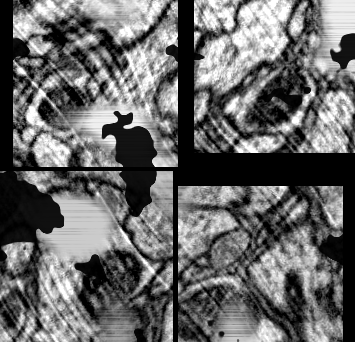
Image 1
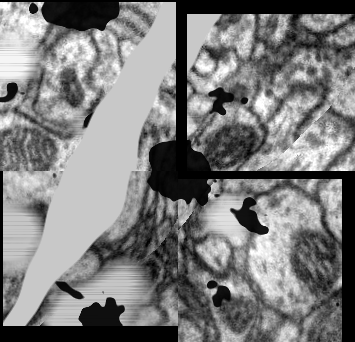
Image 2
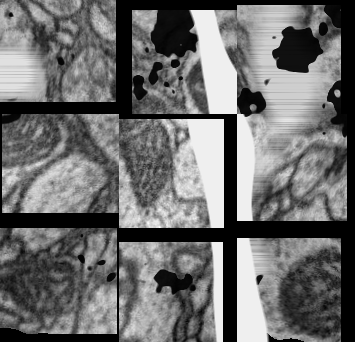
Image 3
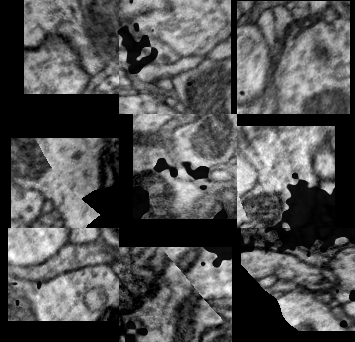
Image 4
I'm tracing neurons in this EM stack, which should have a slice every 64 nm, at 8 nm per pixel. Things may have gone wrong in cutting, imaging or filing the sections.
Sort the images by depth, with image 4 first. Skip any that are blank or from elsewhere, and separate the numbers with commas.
4, 3, 1, 2

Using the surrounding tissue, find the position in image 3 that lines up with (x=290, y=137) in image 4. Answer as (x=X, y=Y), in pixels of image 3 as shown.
(x=175, y=250)

